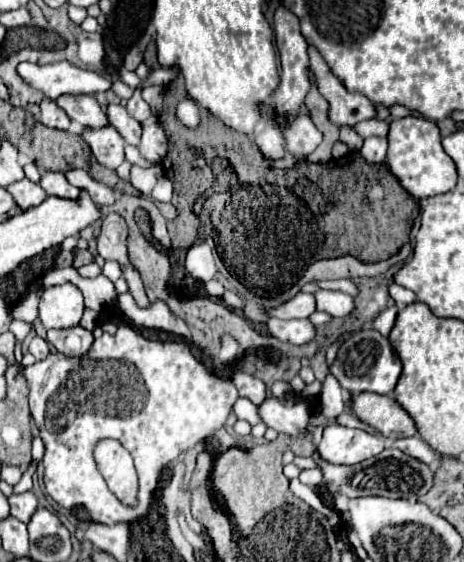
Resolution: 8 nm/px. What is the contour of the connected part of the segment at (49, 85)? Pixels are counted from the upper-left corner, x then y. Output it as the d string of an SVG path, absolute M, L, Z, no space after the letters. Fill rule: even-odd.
M23 62L17 70L21 78L51 100L59 98L61 94L97 94L111 88L111 80L93 70L77 68L71 62L55 62L47 66Z

